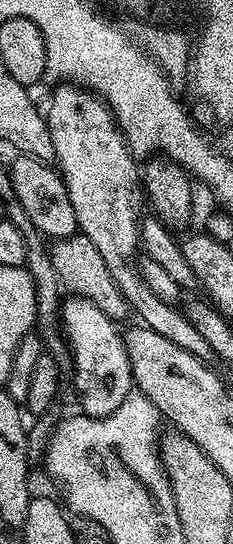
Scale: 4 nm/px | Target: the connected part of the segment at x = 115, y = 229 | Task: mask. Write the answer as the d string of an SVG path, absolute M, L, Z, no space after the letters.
M74 84L56 85L55 95L51 98L51 107L46 107L45 117L49 136L53 136L53 148L55 149L55 159L57 169L63 175L63 183L69 192L69 200L73 200L73 212L77 216L77 227L93 244L97 244L97 252L105 256L105 264L121 292L125 296L128 307L136 314L138 321L144 326L148 326L153 332L161 332L165 340L170 340L172 344L177 344L177 348L185 348L185 352L193 352L193 356L204 360L211 360L216 357L209 342L201 336L200 332L194 328L184 311L178 305L162 302L153 296L153 288L145 284L141 276L136 259L131 259L141 250L139 239L139 223L141 213L139 209L145 206L145 195L141 185L141 166L136 155L132 154L127 147L127 142L123 138L122 131L119 130L115 122L115 115L106 102L98 94L81 86Z

